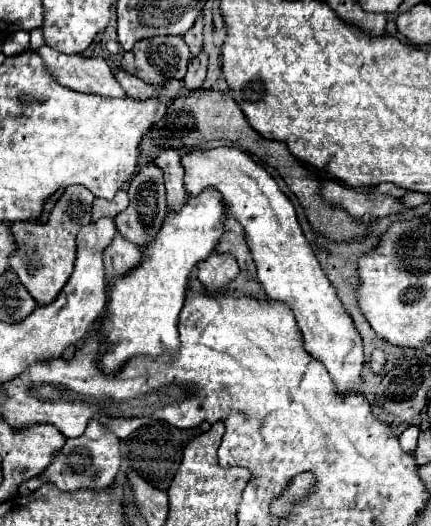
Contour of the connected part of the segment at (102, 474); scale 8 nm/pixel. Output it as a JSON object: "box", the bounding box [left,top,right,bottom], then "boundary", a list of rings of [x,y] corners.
{"box":[18,422,121,496],"boundary":[[[91,422],[83,436],[71,438],[65,442],[61,456],[55,456],[55,462],[47,472],[43,472],[39,478],[32,478],[20,484],[18,493],[28,496],[41,487],[45,482],[55,484],[63,492],[79,490],[79,488],[107,488],[115,482],[117,470],[121,464],[121,452],[119,452],[119,438],[107,430],[105,424]]]}

